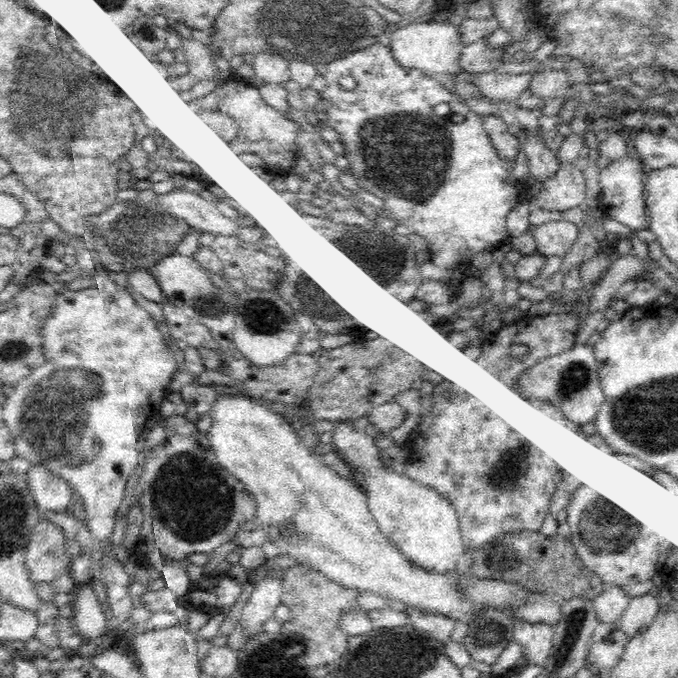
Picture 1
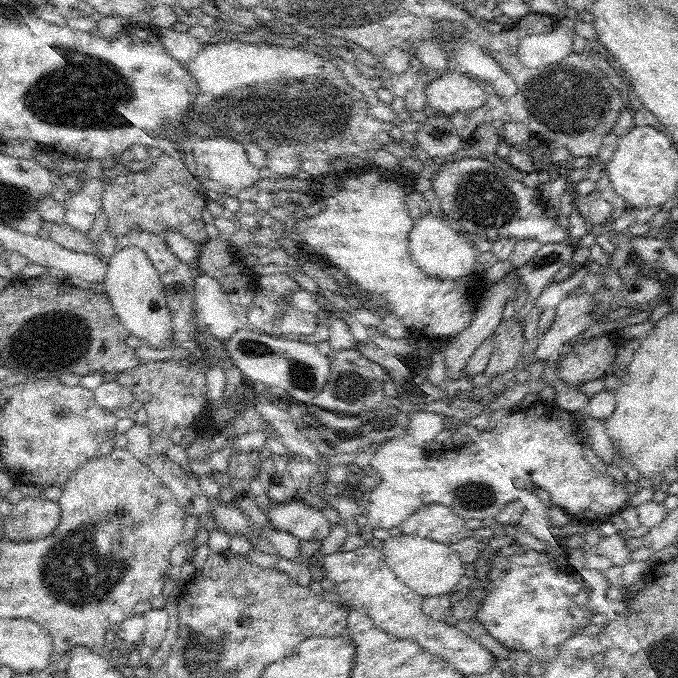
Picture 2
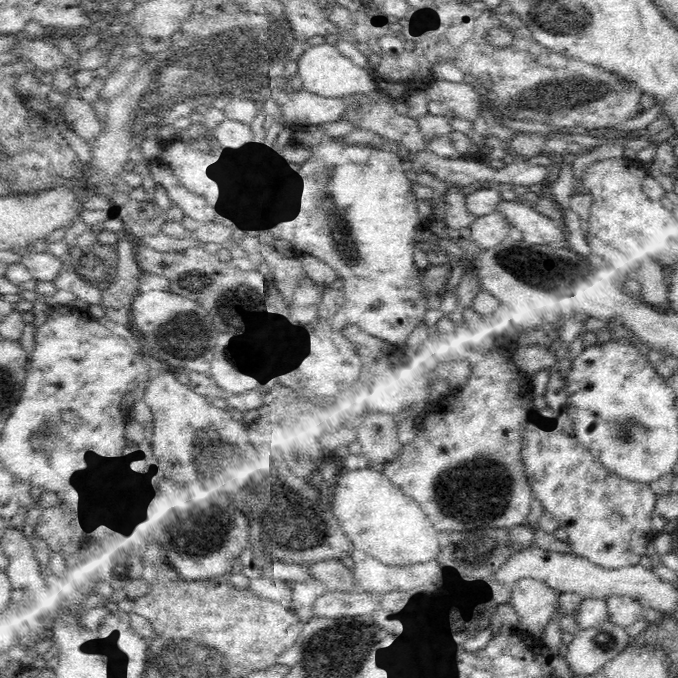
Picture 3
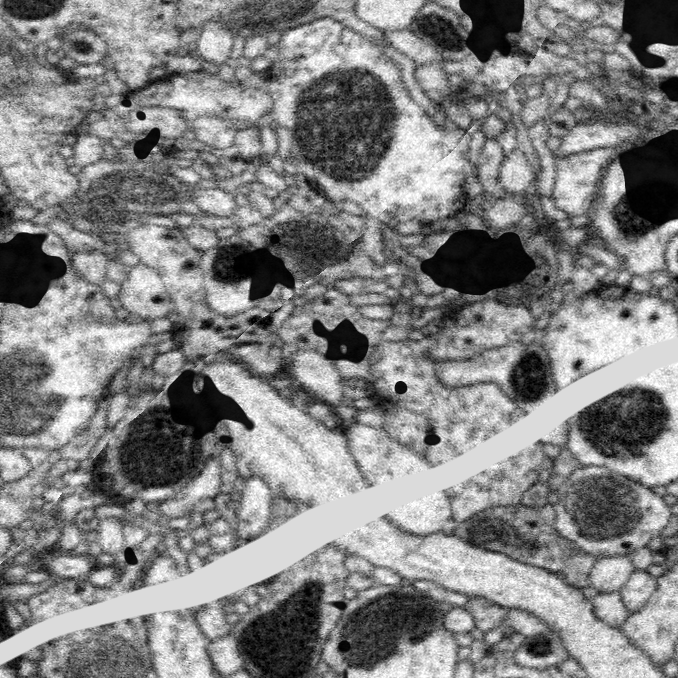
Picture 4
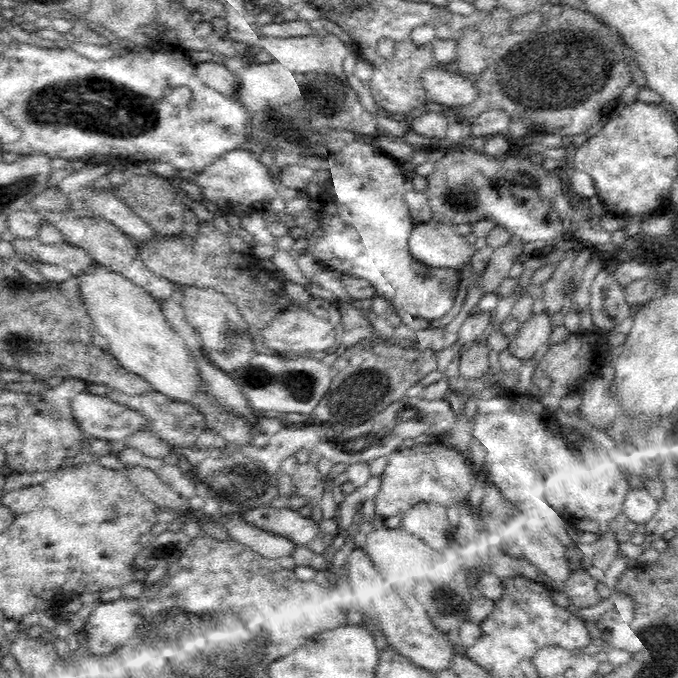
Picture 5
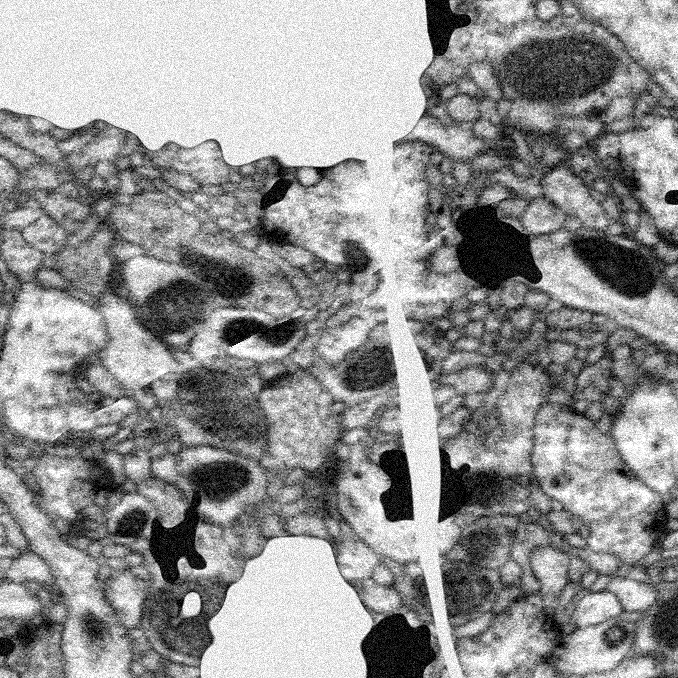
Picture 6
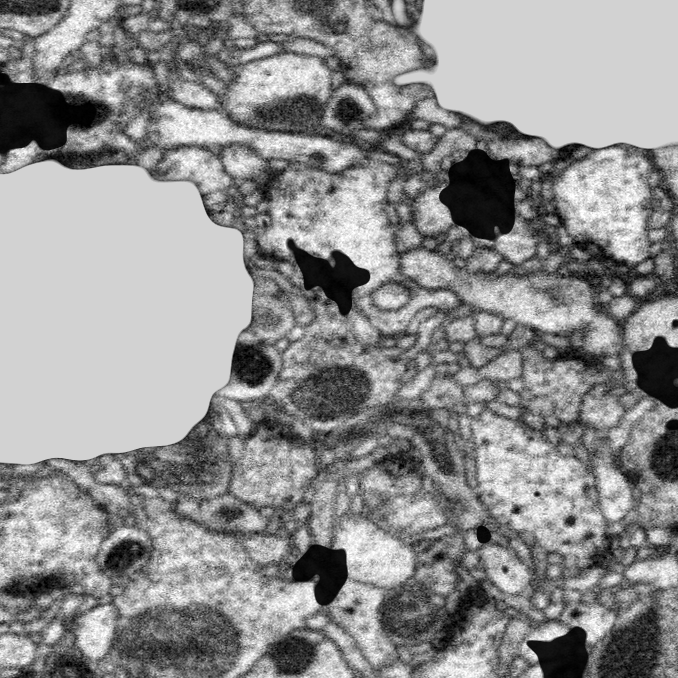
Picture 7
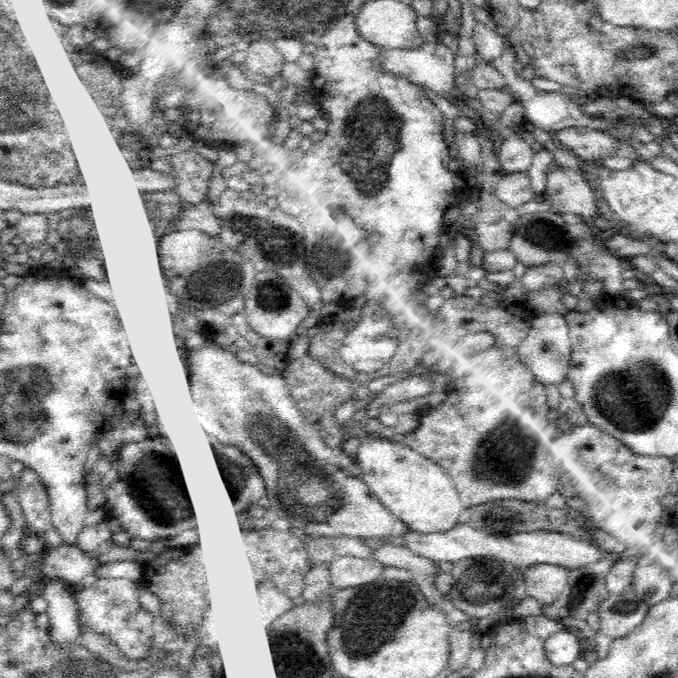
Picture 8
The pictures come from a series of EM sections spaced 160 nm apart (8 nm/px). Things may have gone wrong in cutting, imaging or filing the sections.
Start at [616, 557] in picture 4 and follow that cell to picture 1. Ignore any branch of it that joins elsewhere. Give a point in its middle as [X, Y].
[610, 604]

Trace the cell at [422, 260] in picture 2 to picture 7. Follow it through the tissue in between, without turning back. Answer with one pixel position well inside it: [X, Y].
[551, 305]

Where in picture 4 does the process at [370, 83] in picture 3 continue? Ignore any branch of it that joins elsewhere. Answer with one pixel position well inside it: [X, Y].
[391, 4]

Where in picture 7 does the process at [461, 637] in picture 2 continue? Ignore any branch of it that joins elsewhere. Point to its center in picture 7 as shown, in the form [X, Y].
[359, 611]

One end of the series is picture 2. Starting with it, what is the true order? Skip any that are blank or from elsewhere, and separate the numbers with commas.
2, 5, 7, 6, 3, 8, 1, 4

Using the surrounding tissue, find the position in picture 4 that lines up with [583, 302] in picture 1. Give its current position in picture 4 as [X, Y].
[536, 293]

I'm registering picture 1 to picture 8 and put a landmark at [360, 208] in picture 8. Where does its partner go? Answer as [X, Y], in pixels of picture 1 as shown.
[411, 230]

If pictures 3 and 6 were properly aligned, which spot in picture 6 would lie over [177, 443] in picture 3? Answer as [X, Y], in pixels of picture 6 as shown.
[178, 396]

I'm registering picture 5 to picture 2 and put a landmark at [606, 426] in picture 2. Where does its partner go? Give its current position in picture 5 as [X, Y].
[588, 435]

